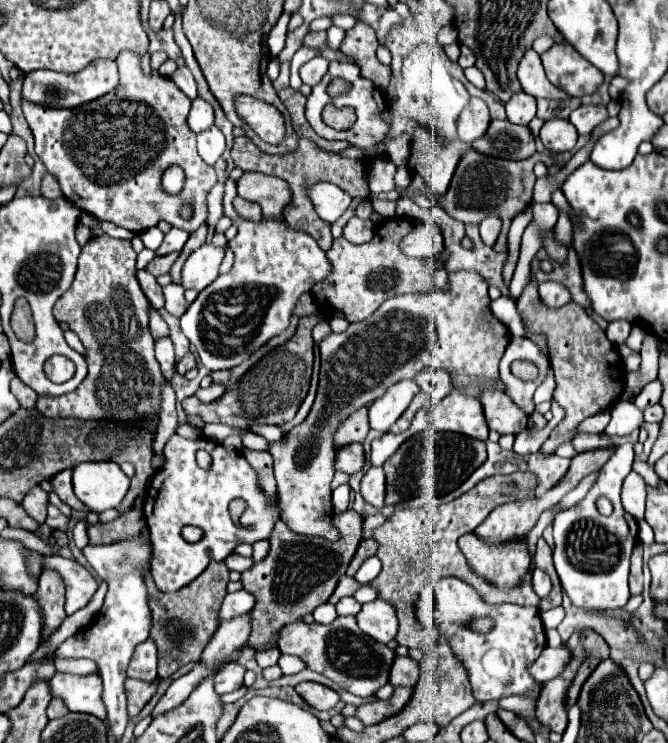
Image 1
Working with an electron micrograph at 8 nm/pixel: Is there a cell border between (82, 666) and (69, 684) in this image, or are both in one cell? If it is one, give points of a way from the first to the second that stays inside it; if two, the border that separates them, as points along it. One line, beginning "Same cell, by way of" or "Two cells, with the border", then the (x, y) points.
Two cells, with the border (57, 672), (76, 674), (81, 676), (97, 674)

